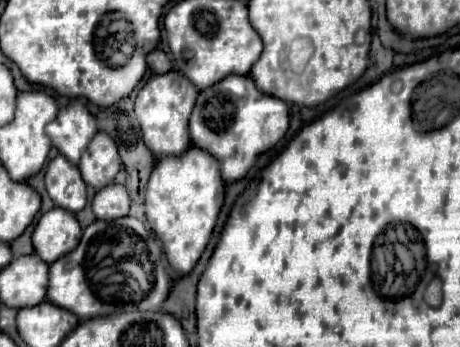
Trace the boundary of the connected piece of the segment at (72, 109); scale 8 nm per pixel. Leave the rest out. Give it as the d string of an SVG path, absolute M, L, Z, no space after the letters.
M72 102L62 108L54 122L46 126L46 134L52 138L52 144L64 154L72 164L78 164L80 154L84 152L86 144L98 132L94 116L88 108L80 102Z

